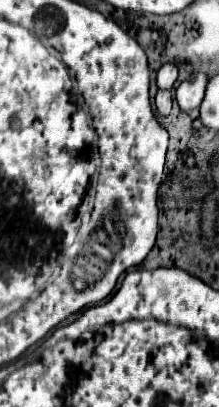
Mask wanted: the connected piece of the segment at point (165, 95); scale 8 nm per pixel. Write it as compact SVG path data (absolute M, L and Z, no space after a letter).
M158 90L156 94L156 112L160 116L168 116L172 108L172 92L170 90Z

